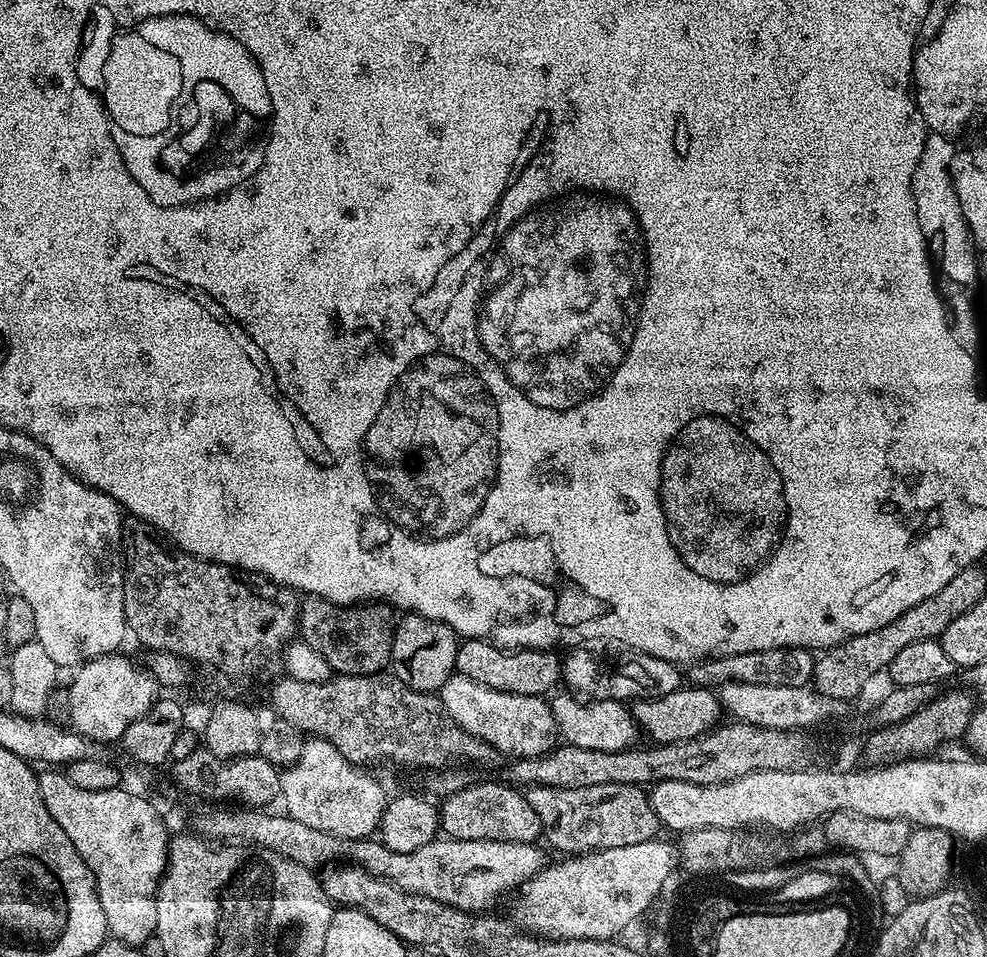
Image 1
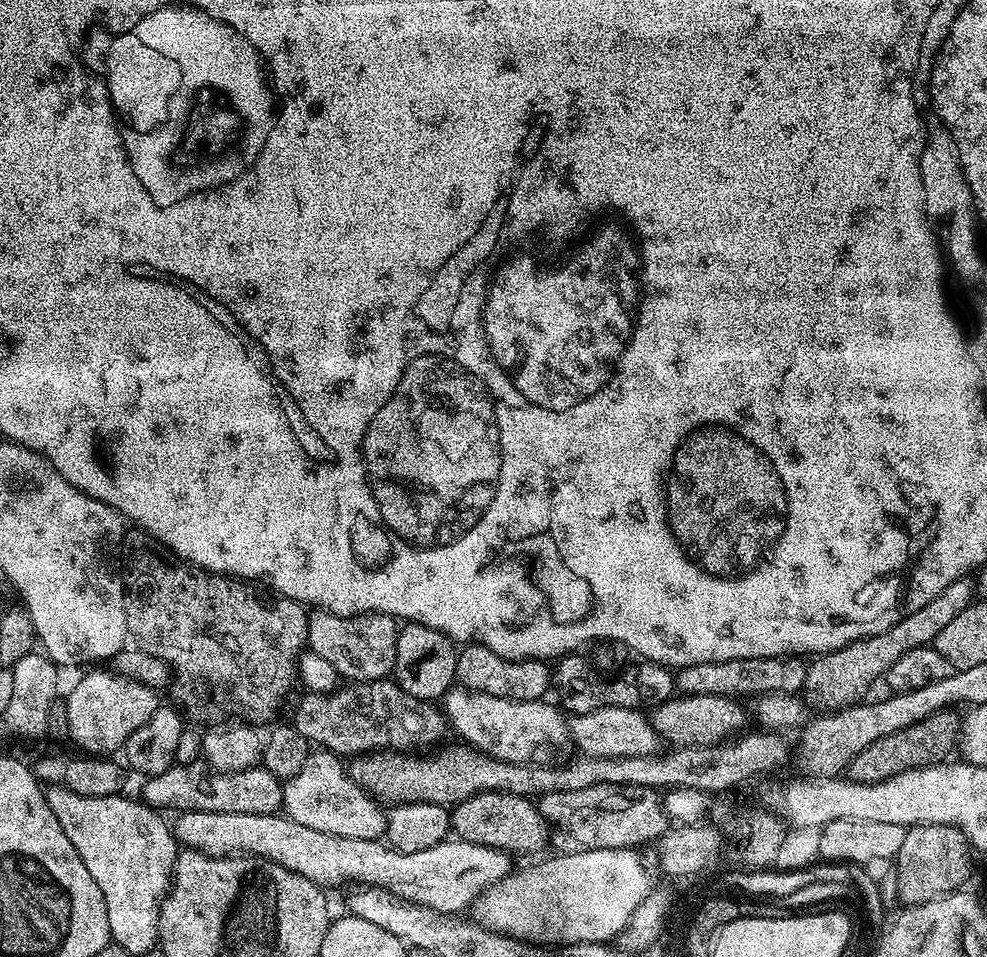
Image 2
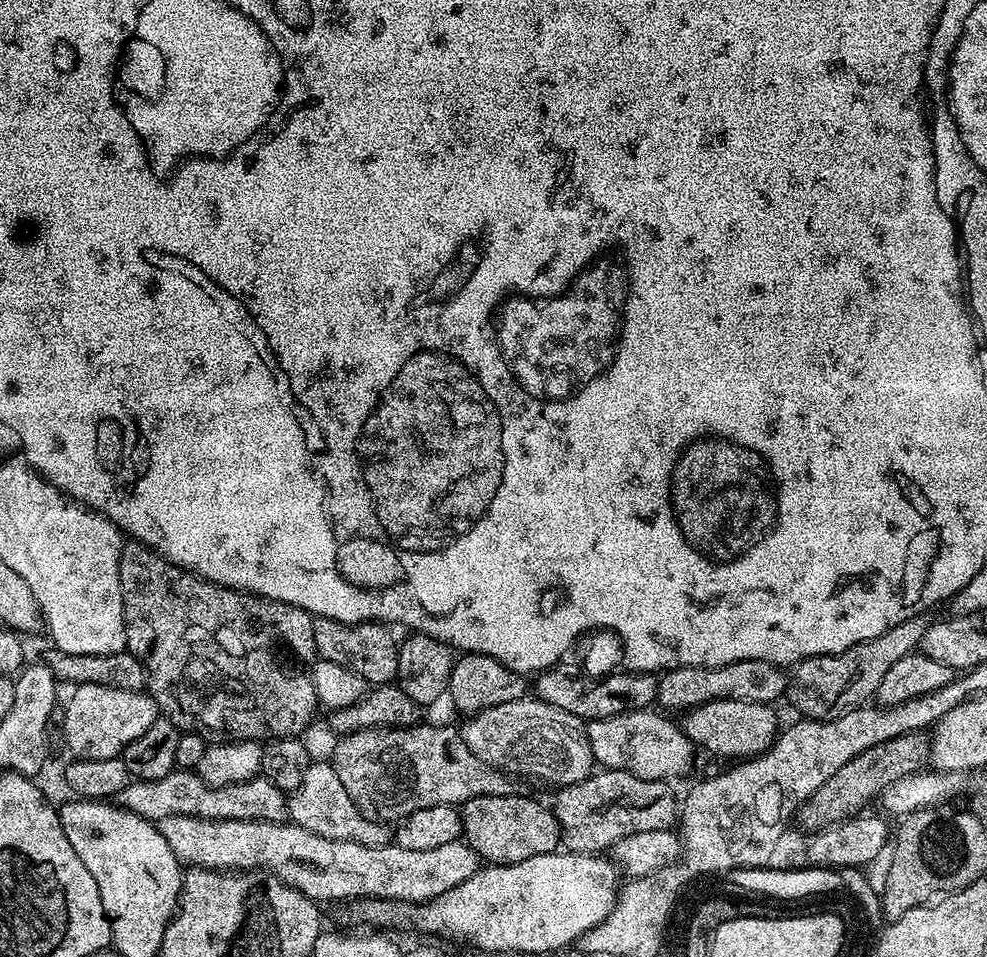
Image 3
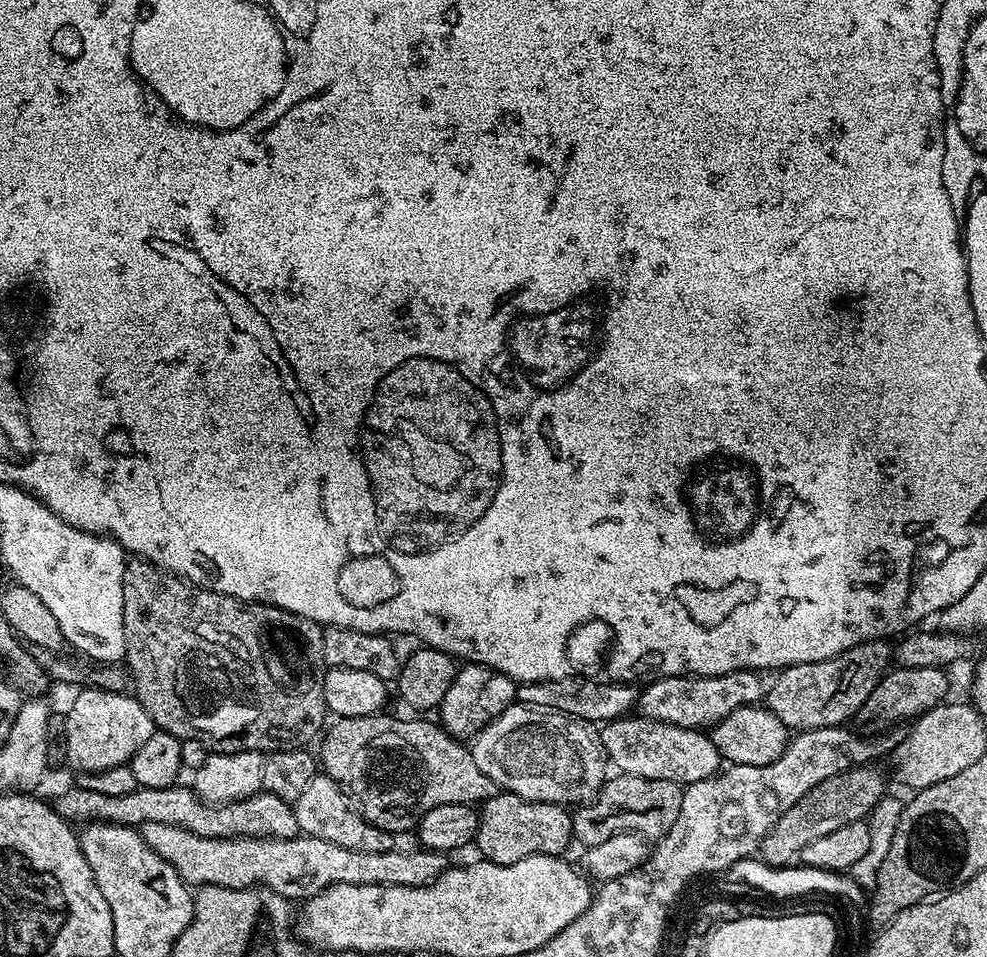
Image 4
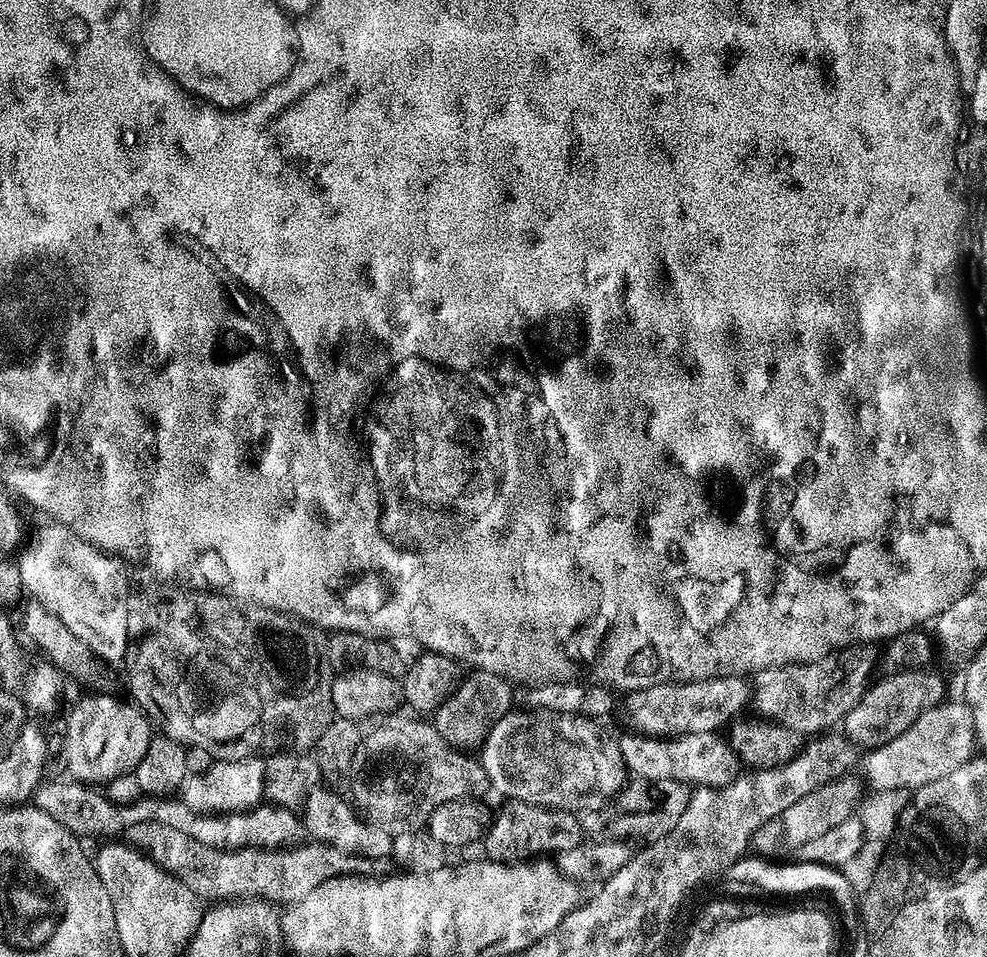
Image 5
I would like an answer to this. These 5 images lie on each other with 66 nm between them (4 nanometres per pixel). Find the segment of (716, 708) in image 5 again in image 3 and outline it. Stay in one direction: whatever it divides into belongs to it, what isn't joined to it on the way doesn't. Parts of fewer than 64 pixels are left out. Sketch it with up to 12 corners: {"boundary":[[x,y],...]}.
{"boundary":[[743,660],[670,668],[656,704],[683,714],[715,700],[772,704],[783,667]]}

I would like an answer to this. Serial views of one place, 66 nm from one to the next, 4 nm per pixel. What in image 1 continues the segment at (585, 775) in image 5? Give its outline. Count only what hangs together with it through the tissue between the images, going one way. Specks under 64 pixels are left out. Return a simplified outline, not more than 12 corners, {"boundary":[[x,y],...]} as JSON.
{"boundary":[[453,674],[440,704],[501,757],[547,756],[551,703]]}

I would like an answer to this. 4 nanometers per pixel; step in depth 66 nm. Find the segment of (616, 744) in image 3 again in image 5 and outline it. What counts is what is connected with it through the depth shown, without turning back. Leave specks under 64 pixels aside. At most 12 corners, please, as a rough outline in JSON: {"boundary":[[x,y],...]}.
{"boundary":[[719,731],[619,737],[641,780],[721,788],[741,775]]}

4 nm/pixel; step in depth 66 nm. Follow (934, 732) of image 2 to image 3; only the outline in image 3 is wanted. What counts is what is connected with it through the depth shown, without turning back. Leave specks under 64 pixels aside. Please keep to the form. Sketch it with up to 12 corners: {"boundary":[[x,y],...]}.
{"boundary":[[924,732],[850,758],[800,805],[815,834],[929,763]]}

